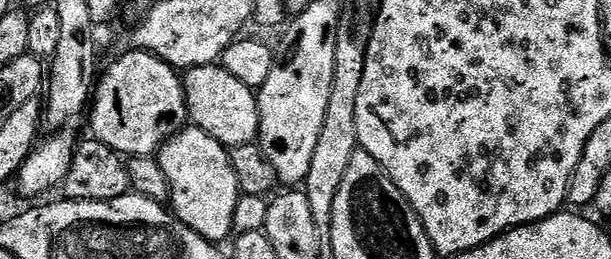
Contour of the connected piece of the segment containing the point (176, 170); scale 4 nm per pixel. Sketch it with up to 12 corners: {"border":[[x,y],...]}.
{"border":[[185,126],[158,159],[175,216],[227,241],[242,195],[229,149]]}

